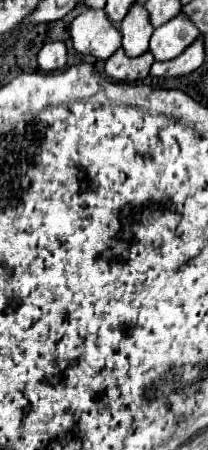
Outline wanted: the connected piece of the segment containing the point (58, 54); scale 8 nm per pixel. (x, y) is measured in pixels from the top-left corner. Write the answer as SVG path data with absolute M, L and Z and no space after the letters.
M48 42L38 52L38 66L44 72L52 72L52 70L64 68L66 60L68 60L68 50L66 50L64 42Z

